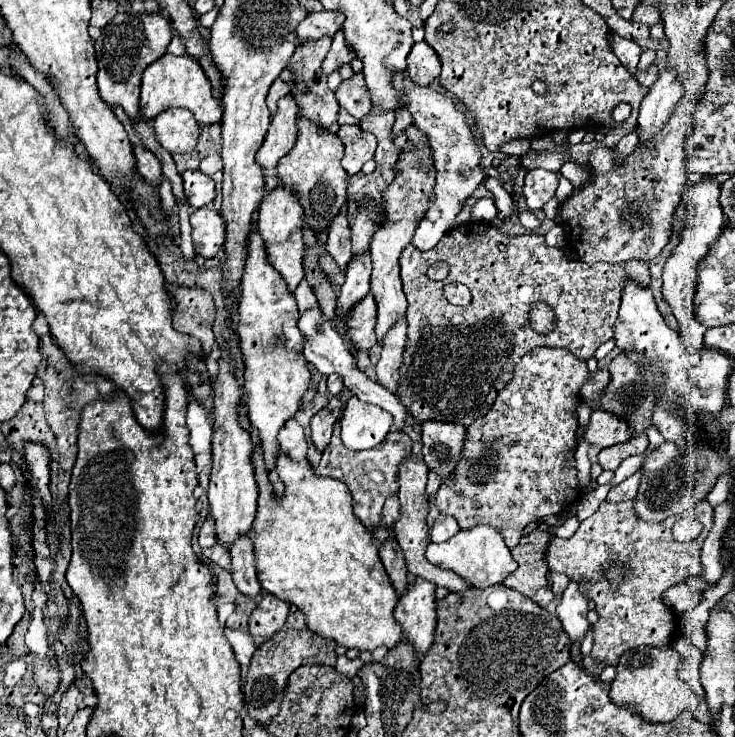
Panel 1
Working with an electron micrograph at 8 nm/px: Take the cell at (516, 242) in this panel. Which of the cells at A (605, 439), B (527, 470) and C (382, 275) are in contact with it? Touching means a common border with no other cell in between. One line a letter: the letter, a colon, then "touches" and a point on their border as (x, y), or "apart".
A: apart
B: touches (514, 369)
C: touches (401, 280)

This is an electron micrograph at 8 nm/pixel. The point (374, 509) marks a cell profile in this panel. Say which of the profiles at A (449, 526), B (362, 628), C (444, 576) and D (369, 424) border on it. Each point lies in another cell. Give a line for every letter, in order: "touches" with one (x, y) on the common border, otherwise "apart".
A: apart
B: touches (351, 496)
C: touches (398, 473)
D: touches (354, 449)

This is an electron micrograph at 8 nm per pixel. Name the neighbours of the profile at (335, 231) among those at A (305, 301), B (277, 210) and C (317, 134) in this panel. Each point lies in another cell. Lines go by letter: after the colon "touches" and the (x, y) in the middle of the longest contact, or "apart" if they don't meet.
A: apart
B: apart
C: touches (333, 218)

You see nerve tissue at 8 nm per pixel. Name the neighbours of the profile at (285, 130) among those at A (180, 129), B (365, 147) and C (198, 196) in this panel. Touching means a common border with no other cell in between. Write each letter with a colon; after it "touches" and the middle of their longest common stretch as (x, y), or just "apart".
A: apart
B: apart
C: apart

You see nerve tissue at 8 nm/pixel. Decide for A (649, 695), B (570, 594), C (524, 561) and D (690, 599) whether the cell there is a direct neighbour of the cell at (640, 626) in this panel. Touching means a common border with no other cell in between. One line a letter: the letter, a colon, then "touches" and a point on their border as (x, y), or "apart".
A: touches (642, 645)
B: touches (580, 589)
C: touches (545, 554)
D: touches (664, 593)

